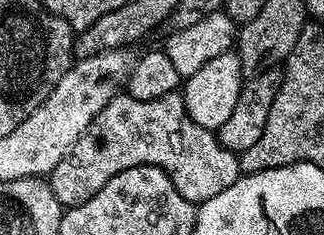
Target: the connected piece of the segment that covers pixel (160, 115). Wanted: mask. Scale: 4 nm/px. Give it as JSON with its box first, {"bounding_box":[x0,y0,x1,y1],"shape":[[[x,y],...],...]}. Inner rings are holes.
{"bounding_box":[48,93,240,208],"shape":[[[120,93],[108,105],[104,105],[102,112],[92,121],[92,125],[48,175],[48,182],[56,201],[61,203],[63,208],[75,207],[88,201],[88,197],[96,197],[96,193],[100,193],[100,189],[104,189],[104,185],[112,181],[112,177],[116,177],[116,173],[140,165],[152,165],[168,173],[172,185],[180,189],[180,197],[195,205],[216,197],[216,193],[224,193],[228,185],[240,178],[239,156],[229,151],[219,141],[215,132],[196,125],[196,121],[188,117],[188,109],[181,94],[156,97],[156,101],[140,101],[131,95]]]}

